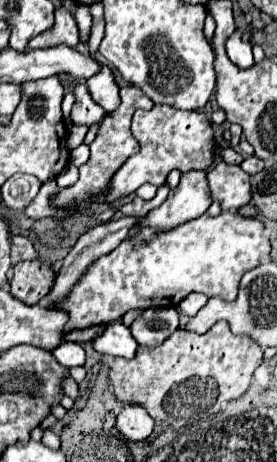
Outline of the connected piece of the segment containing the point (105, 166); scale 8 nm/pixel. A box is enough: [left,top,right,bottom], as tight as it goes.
[52,85,154,217]

